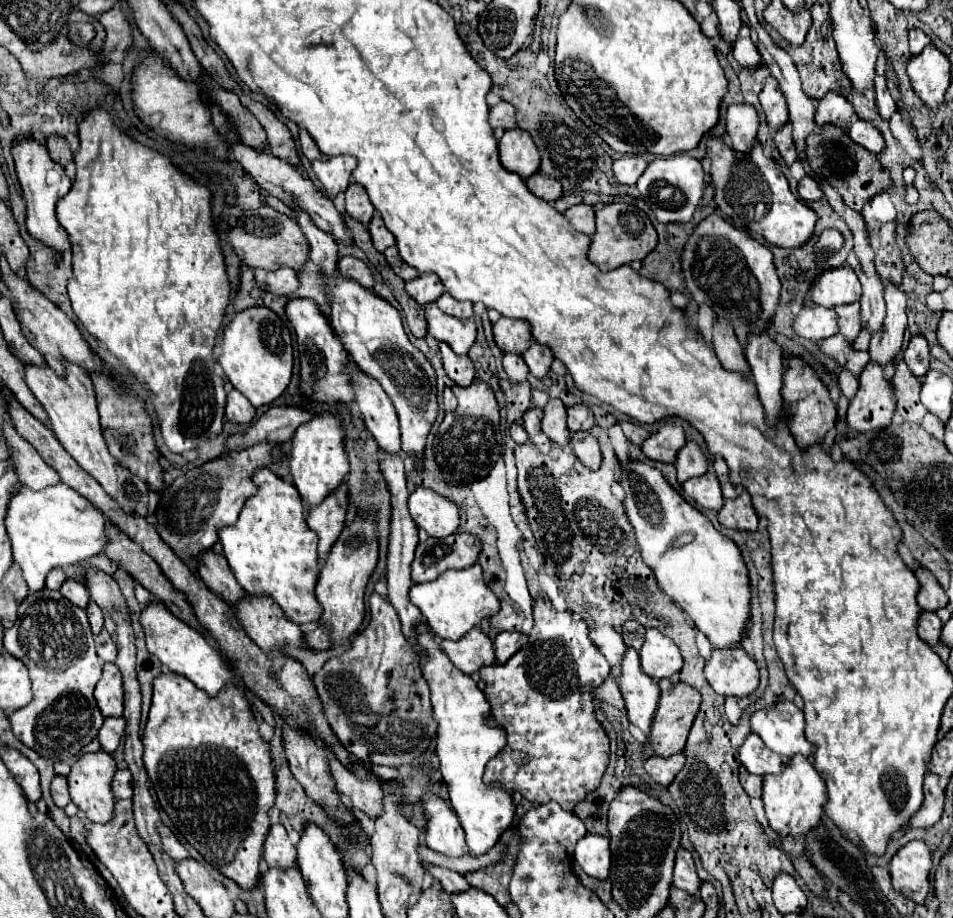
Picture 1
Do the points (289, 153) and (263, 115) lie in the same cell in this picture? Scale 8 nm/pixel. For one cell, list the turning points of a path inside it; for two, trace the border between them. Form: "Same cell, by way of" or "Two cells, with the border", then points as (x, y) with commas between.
Same cell, by way of (287, 147)

